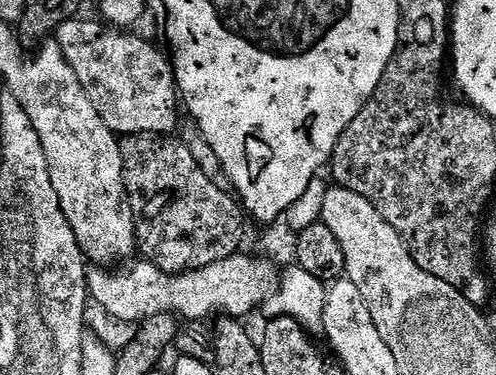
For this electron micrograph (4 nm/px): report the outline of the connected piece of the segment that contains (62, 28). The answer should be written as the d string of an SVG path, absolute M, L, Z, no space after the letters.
M75 17L64 21L58 26L56 32L56 42L60 45L60 49L64 53L64 57L68 61L68 65L72 65L72 69L76 73L76 81L80 81L80 85L84 89L84 93L88 93L88 101L92 101L92 109L96 109L96 113L100 113L100 117L104 121L104 125L108 125L108 129L113 131L119 137L125 135L166 135L162 137L170 137L170 135L179 130L180 118L178 119L178 107L180 111L180 96L178 94L178 84L174 81L174 64L168 58L167 52L162 51L158 47L153 47L146 39L141 39L138 35L130 35L129 30L119 29L115 26L107 25L105 22L97 21L93 23L90 19L82 19L83 17Z

